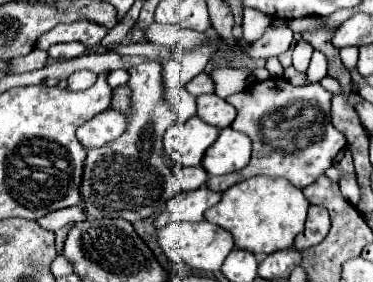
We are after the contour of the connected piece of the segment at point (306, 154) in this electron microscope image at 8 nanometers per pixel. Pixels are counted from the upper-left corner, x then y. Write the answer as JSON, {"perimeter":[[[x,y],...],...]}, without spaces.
{"perimeter":[[[283,77],[255,81],[255,85],[249,85],[241,93],[229,95],[227,101],[237,109],[231,127],[251,137],[253,155],[249,165],[239,173],[209,177],[207,187],[223,193],[235,183],[255,175],[285,177],[301,189],[311,185],[333,165],[337,153],[347,145],[343,133],[331,125],[331,97],[333,93],[319,83],[295,87]]]}

